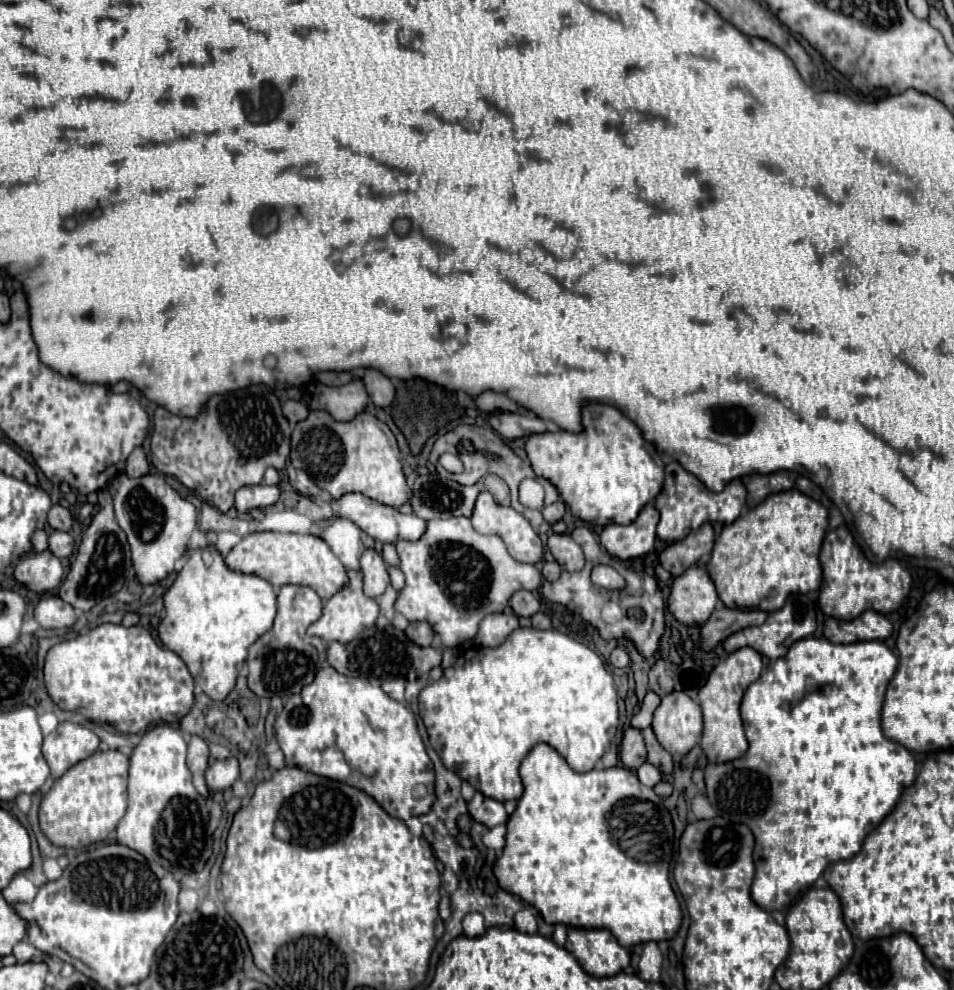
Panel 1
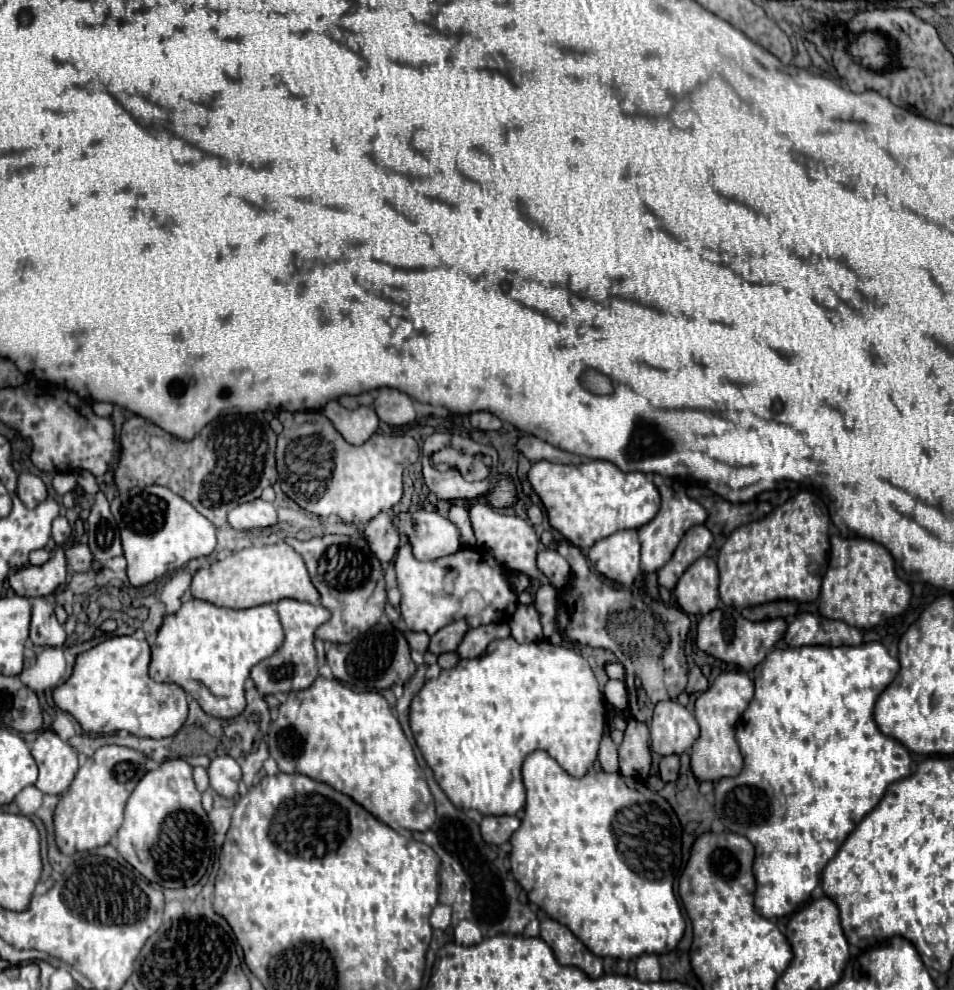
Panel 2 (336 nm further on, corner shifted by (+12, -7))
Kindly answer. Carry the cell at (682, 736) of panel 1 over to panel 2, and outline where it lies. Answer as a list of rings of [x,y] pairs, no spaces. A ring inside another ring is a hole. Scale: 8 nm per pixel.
[[[676,700],[658,702],[654,708],[650,738],[652,750],[668,756],[668,754],[684,754],[698,740],[700,730],[692,712],[680,706]]]

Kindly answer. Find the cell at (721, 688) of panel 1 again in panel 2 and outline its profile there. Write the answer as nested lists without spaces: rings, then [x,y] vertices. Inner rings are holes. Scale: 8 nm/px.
[[[726,672],[714,680],[714,686],[696,698],[696,722],[700,724],[700,738],[692,746],[692,772],[694,776],[710,782],[718,782],[726,776],[738,776],[742,770],[742,754],[734,738],[734,728],[740,714],[748,708],[754,696],[754,684],[744,672]]]

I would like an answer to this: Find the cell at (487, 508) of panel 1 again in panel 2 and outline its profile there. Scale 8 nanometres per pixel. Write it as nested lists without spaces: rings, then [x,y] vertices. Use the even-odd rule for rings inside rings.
[[[476,502],[476,504],[470,506],[470,520],[472,520],[472,528],[474,528],[476,548],[478,550],[488,552],[490,556],[494,556],[508,570],[520,570],[520,572],[528,574],[530,578],[538,578],[536,552],[538,552],[540,538],[534,532],[534,528],[532,528],[530,522],[526,522],[520,516],[500,514],[500,512],[490,510],[490,506],[480,504],[480,502]]]

